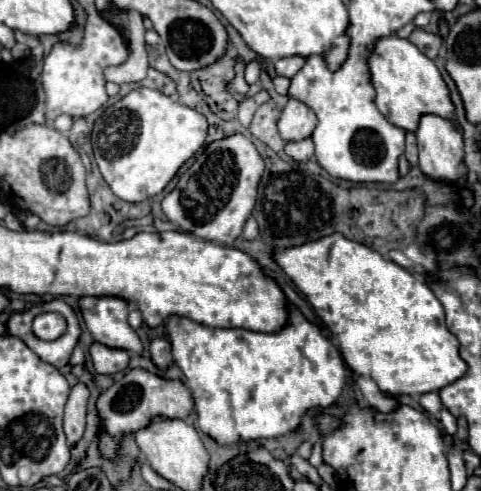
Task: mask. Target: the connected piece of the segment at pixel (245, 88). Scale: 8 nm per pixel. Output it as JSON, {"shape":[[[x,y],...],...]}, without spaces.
{"shape":[[[236,58],[235,64],[234,64],[234,70],[235,70],[235,78],[232,82],[232,89],[235,92],[241,93],[243,95],[246,95],[246,93],[249,91],[249,85],[244,79],[244,70],[245,70],[245,64],[243,63],[241,58]]]}

